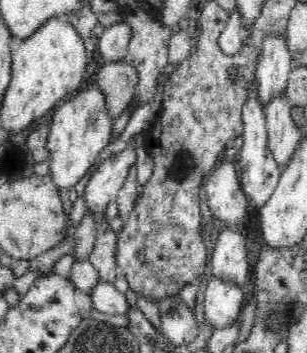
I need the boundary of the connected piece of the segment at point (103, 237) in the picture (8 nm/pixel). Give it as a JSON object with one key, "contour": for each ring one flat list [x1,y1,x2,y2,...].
{"contour":[[103,217,98,225,97,239,89,257,89,262,99,270,100,281,109,284,115,281,119,272,115,253,117,253,117,234,109,226,108,219]]}

